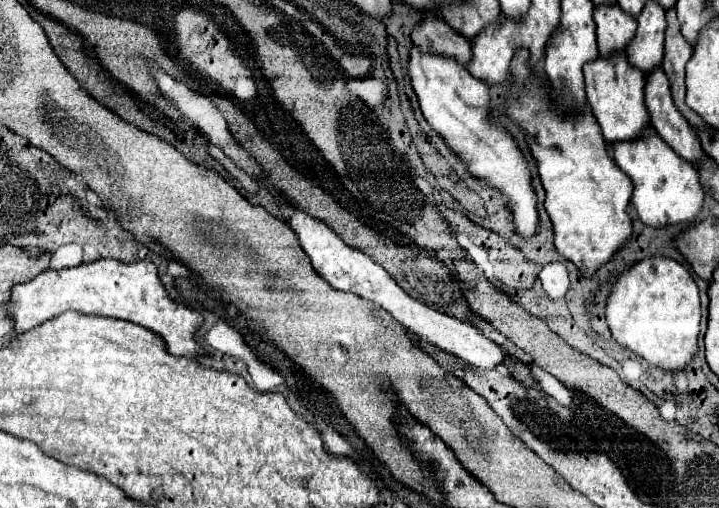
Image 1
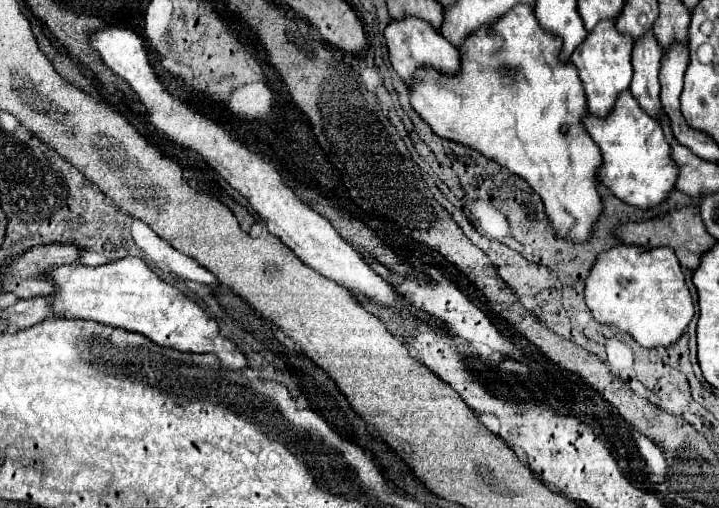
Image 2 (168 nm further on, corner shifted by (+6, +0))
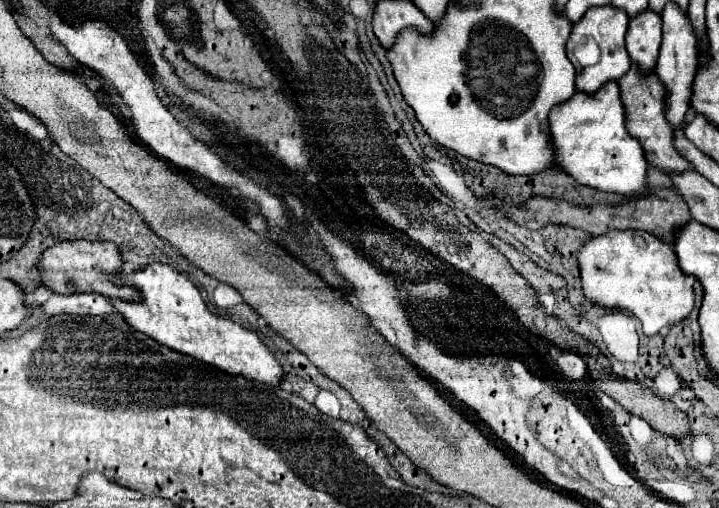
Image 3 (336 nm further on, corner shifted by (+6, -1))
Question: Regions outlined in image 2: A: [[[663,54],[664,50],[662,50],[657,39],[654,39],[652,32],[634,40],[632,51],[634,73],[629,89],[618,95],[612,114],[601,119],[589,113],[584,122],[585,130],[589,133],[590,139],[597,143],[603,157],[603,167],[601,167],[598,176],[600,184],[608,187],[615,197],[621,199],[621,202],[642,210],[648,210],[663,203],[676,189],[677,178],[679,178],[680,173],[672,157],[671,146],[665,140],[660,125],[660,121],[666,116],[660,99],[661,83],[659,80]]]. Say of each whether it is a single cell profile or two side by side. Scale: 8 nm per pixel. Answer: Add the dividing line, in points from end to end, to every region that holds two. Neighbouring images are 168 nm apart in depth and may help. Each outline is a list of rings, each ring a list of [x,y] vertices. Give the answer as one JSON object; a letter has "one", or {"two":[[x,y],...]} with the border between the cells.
{"A":{"two":[[629,90],[635,101],[651,117],[659,121]]}}

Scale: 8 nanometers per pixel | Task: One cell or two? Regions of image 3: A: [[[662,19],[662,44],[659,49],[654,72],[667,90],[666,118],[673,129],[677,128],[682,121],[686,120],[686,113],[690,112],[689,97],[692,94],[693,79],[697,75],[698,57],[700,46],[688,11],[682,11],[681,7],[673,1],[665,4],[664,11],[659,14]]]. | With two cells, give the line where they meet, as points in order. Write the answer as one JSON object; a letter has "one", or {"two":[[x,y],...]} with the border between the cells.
{"A":"one"}

